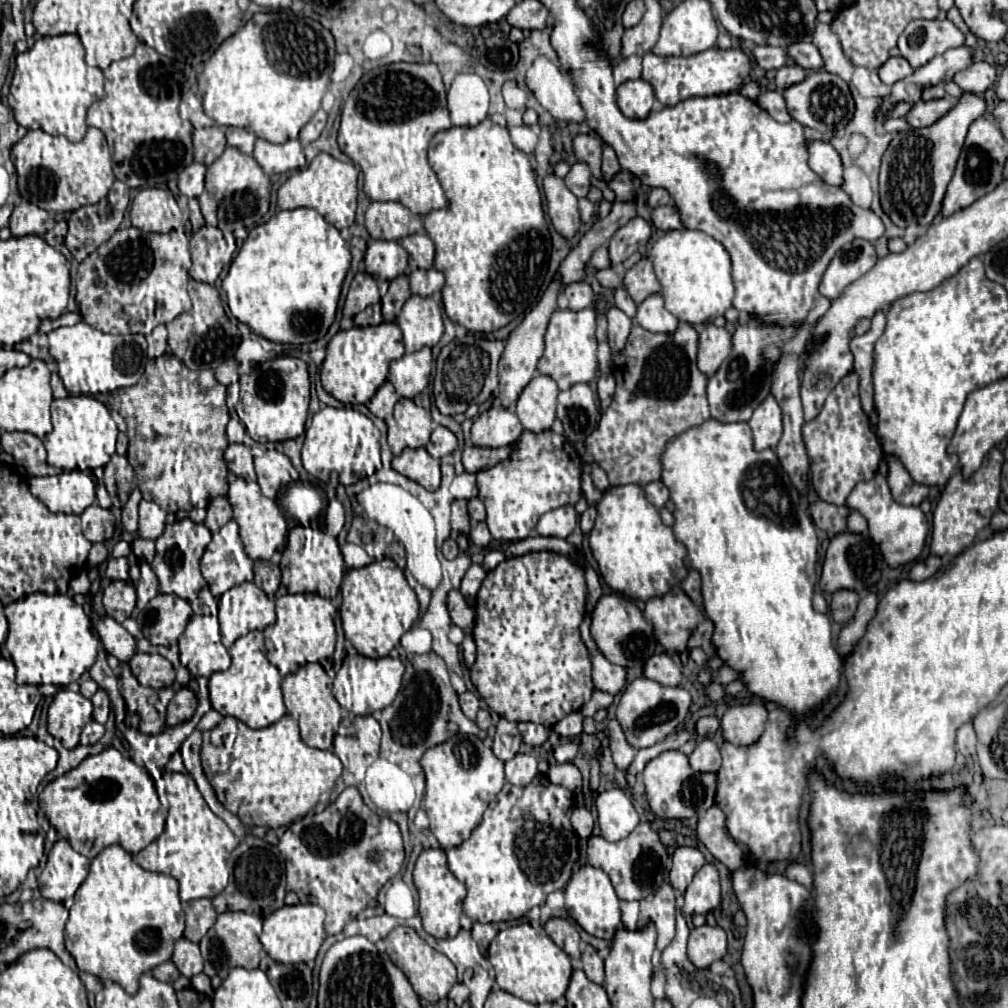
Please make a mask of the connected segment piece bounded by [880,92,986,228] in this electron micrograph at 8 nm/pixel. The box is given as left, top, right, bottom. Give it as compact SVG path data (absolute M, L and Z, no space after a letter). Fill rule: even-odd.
M964 92L956 104L938 122L926 128L908 128L896 132L880 168L880 202L884 212L900 228L908 224L930 224L938 212L944 192L952 180L958 154L964 146L968 126L986 110L986 100Z

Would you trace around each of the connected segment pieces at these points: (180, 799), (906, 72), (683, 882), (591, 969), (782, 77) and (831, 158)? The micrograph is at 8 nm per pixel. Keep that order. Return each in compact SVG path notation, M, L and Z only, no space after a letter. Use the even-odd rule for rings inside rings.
M164 772L159 780L155 781L155 788L159 800L168 812L166 827L162 836L156 838L150 846L134 854L134 860L150 872L162 872L174 876L180 884L180 900L188 902L194 898L214 898L218 896L226 884L229 883L235 862L232 860L232 850L238 846L238 838L220 820L204 802L196 782L187 773ZM168 838L174 840L174 844ZM172 848L176 850L172 852Z
M888 58L876 72L878 72L880 80L886 86L892 86L894 82L910 76L914 70L912 70L912 66L904 58Z
M676 846L672 852L672 868L670 868L670 884L678 894L684 894L686 886L692 882L694 874L708 862L704 852L696 846Z
M584 946L582 950L582 970L596 984L604 984L604 960L592 946Z
M782 66L778 72L776 72L776 86L778 90L786 90L798 82L802 82L806 78L806 72L804 68L800 66Z
M808 142L808 152L810 152L810 168L830 186L842 186L844 182L844 166L840 160L840 154L832 148L828 142Z

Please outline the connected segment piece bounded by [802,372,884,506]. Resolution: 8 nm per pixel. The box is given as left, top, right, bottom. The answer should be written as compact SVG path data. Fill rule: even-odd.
M846 374L838 386L826 398L818 416L804 424L802 434L806 442L806 450L810 456L810 472L812 472L812 486L824 502L844 506L852 488L862 482L874 478L884 452L876 434L870 430L866 412L862 410L858 398L858 374Z

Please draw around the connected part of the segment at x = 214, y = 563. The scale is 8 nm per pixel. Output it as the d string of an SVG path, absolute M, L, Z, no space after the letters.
M234 520L212 534L212 542L202 556L200 570L216 598L232 586L250 582L254 578L252 560L244 552L242 540L238 536L238 524Z

